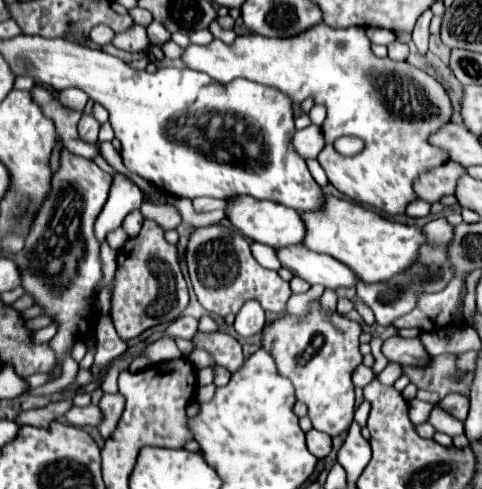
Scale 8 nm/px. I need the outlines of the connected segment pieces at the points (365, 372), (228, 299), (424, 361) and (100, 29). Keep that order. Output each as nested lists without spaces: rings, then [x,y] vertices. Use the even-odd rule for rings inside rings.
[[[360,364],[360,366],[354,370],[354,386],[364,388],[364,386],[372,380],[372,376],[374,376],[374,372],[372,372],[368,366]]]
[[[220,224],[194,230],[186,248],[186,262],[198,302],[208,312],[222,318],[236,314],[248,298],[258,300],[266,312],[286,312],[286,302],[292,296],[288,282],[284,282],[274,270],[262,268],[254,260],[248,240],[238,230]]]
[[[392,336],[384,340],[382,352],[388,356],[390,362],[398,362],[402,366],[424,366],[426,368],[432,364],[432,356],[426,352],[420,338]]]
[[[104,24],[96,26],[96,28],[90,32],[90,40],[92,40],[94,44],[98,44],[98,46],[110,44],[112,38],[114,38],[114,30],[112,30],[110,26],[104,26]]]

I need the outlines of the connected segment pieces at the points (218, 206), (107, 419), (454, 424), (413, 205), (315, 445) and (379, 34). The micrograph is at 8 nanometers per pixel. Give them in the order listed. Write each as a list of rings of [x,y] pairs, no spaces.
[[[196,198],[194,200],[194,210],[196,212],[210,212],[210,210],[222,210],[226,206],[224,200],[218,198]]]
[[[120,392],[116,394],[104,394],[100,398],[100,410],[104,412],[104,422],[98,426],[100,428],[100,434],[104,438],[108,438],[112,434],[112,430],[116,428],[120,416],[122,416],[122,410],[124,410],[124,396]]]
[[[434,404],[432,406],[432,412],[428,416],[428,422],[440,430],[440,432],[446,432],[448,436],[456,436],[456,434],[464,434],[464,424],[460,420],[456,420],[454,416],[450,416],[440,404]]]
[[[412,200],[412,202],[406,206],[406,216],[412,216],[412,218],[428,216],[428,212],[430,212],[430,204],[424,202],[424,200]]]
[[[312,428],[310,432],[306,432],[306,446],[316,458],[326,458],[332,450],[332,438],[328,434]]]
[[[366,28],[366,36],[372,44],[384,44],[388,46],[390,42],[394,42],[394,34],[382,30],[382,28]]]

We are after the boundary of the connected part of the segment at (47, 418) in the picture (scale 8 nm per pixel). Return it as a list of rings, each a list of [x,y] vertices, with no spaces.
[[[60,400],[56,404],[48,404],[44,408],[34,408],[34,410],[24,410],[16,416],[18,426],[35,426],[47,428],[52,420],[58,416],[66,414],[66,410],[72,406],[70,400]]]

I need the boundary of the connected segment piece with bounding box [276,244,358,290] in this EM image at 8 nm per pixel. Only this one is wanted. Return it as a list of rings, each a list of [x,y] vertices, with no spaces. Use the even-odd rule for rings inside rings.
[[[302,244],[278,248],[276,256],[284,268],[288,268],[294,276],[304,278],[308,284],[322,284],[326,288],[348,288],[358,280],[350,268],[344,268],[332,256],[316,254]]]

